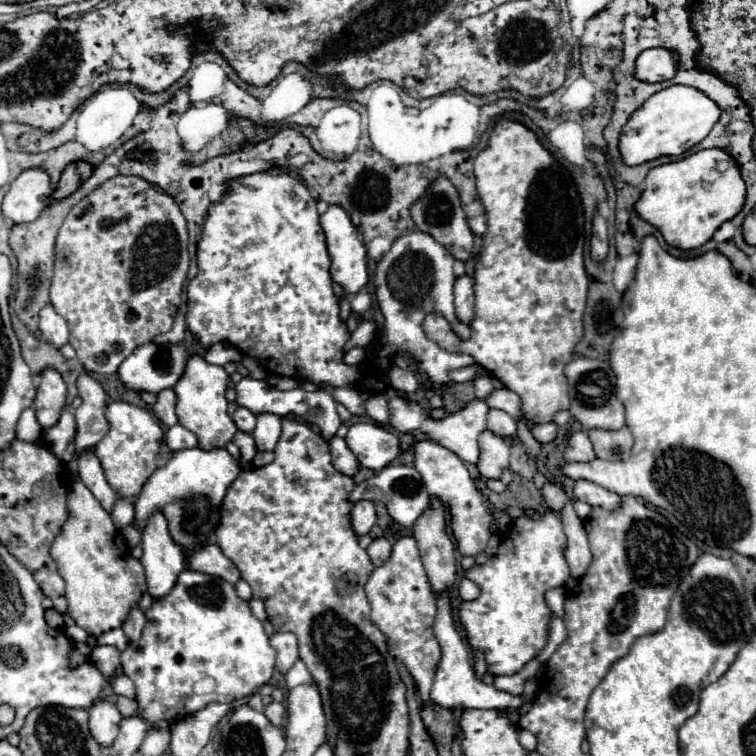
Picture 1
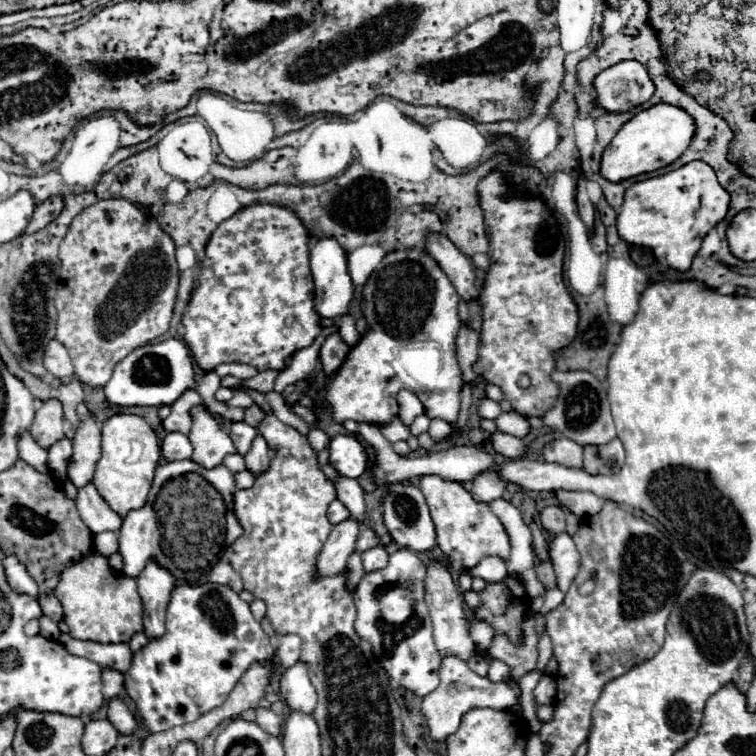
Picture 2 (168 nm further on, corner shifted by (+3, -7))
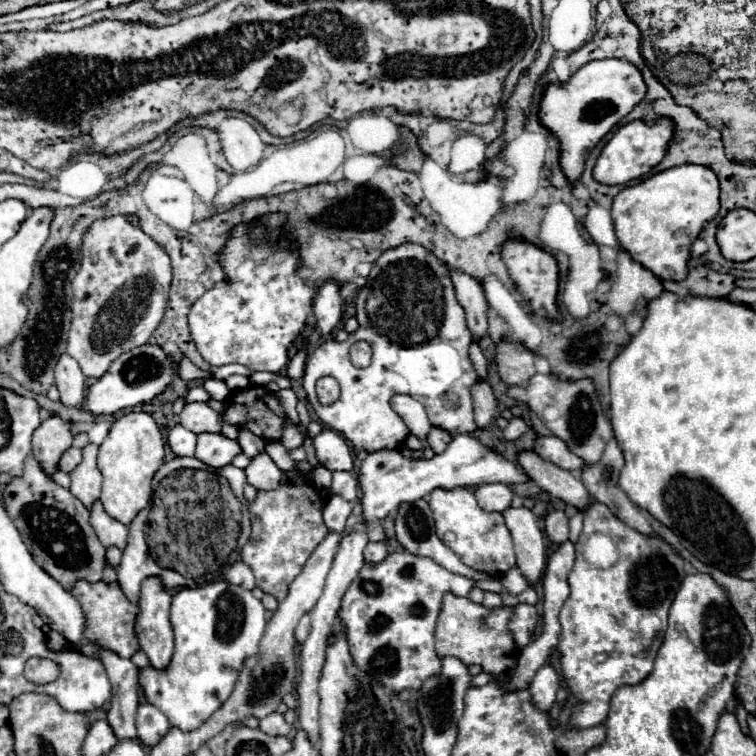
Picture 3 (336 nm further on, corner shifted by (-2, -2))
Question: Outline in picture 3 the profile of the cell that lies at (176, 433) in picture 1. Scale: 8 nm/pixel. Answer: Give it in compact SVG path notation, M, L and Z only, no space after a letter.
M176 424L168 434L168 446L176 456L194 456L196 448L196 434L186 430L184 426Z

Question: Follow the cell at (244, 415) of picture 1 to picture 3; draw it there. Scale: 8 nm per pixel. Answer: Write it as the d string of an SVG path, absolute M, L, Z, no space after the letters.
M240 430L238 444L240 444L242 452L244 452L248 458L254 458L254 456L262 454L262 452L264 452L264 446L266 446L266 442L264 442L262 438L256 438L254 434L248 434L248 430Z

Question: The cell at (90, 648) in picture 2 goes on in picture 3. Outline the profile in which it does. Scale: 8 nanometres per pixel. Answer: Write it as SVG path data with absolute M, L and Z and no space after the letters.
M104 650L102 664L112 684L108 724L118 740L136 738L134 718L138 708L138 668L112 650Z

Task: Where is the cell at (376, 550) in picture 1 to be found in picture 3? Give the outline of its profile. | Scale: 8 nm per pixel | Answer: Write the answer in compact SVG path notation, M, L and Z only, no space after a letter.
M368 542L364 548L364 560L366 562L382 562L388 556L384 542Z

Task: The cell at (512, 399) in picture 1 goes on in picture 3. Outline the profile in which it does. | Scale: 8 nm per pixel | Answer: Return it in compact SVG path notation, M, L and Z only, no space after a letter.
M512 418L510 424L508 424L508 428L504 430L504 438L506 438L506 440L516 440L516 438L520 438L526 430L528 430L528 426L526 426L526 422L524 422L522 418Z

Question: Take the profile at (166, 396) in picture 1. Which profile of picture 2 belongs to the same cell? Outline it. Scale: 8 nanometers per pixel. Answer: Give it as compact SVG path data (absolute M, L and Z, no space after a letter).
M187 389L173 405L171 405L171 415L167 419L163 419L163 427L165 431L179 431L179 433L189 433L191 429L191 415L189 415L189 409L193 405L199 405L203 403L203 399L193 391L193 389Z

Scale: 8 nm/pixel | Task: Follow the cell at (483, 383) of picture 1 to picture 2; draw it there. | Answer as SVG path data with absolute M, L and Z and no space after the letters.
M487 397L481 399L481 403L479 403L479 415L481 415L481 417L485 417L485 419L495 419L499 413L501 413L501 407L499 407L497 401L487 399Z

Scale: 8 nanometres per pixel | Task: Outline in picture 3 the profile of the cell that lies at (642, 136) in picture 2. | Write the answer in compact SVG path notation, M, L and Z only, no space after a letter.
M628 122L616 130L616 134L608 140L602 154L598 156L594 164L594 180L600 184L626 184L630 180L636 180L644 174L648 174L662 158L664 150L668 148L668 138L672 138L672 122L660 122L646 124L646 122Z

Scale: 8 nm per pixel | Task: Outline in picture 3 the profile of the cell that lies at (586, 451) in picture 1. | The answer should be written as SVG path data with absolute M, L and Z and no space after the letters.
M544 436L544 438L536 438L534 448L532 448L542 460L552 462L564 470L570 472L578 472L582 470L582 462L580 458L576 458L576 454L568 454L568 446L564 446L564 442L556 436Z

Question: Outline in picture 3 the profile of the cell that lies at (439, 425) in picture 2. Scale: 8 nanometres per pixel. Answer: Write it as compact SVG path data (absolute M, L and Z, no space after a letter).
M432 428L426 440L428 440L428 446L434 450L434 454L440 454L440 452L448 446L450 438L452 438L452 436L450 436L446 430L442 430L442 428Z

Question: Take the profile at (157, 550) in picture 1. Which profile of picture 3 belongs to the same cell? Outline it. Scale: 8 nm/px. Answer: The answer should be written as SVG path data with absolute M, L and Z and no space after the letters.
M146 578L142 582L142 594L140 594L140 602L138 602L138 616L136 616L136 626L134 626L134 634L138 638L140 650L144 650L144 654L150 660L150 666L154 666L156 670L164 670L168 668L168 662L172 660L172 650L174 650L174 634L172 634L172 624L168 620L168 610L170 610L170 600L172 594L164 592L164 588L160 586L160 578Z

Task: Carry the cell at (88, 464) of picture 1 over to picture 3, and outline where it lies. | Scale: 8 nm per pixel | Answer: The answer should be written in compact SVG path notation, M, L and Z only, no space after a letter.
M96 502L96 506L92 506L92 510L90 510L90 526L94 528L98 540L102 542L104 548L112 548L112 546L116 546L120 550L126 548L126 544L128 544L126 542L128 528L124 524L116 522L114 518L110 518L104 512L100 502Z

